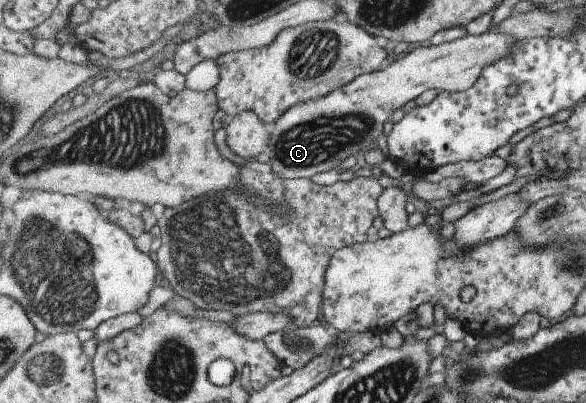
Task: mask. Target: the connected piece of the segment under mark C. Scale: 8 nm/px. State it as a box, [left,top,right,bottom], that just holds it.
[268,30,518,180]

